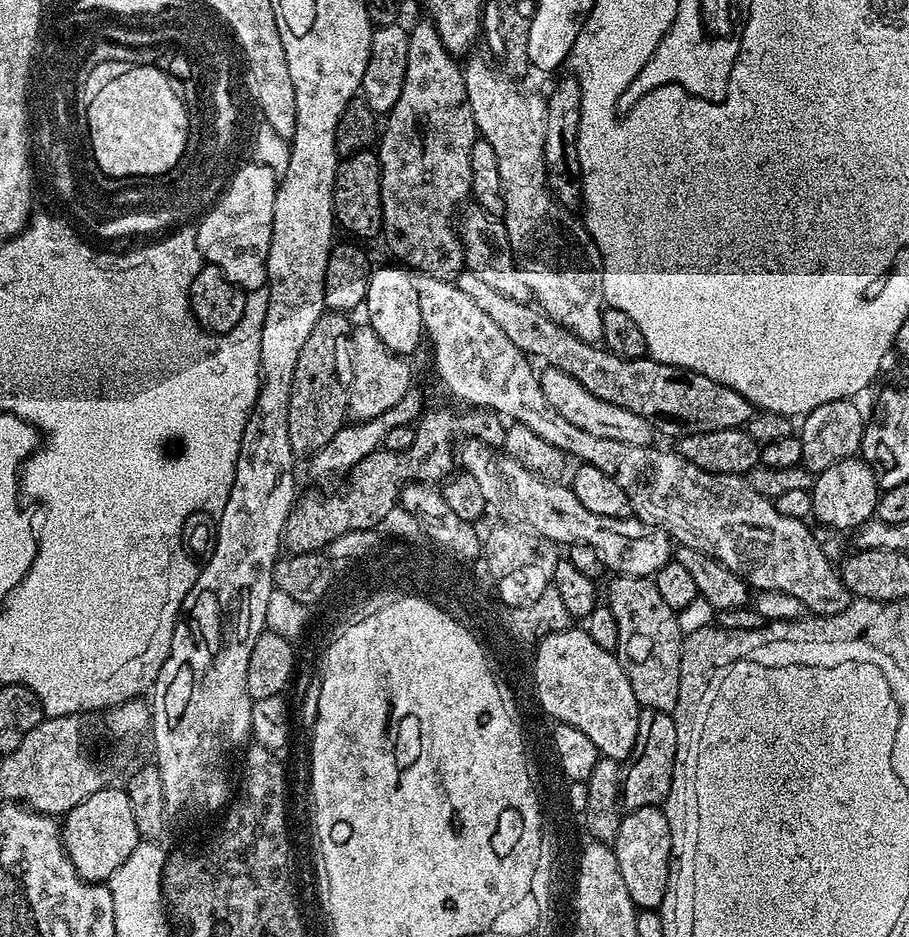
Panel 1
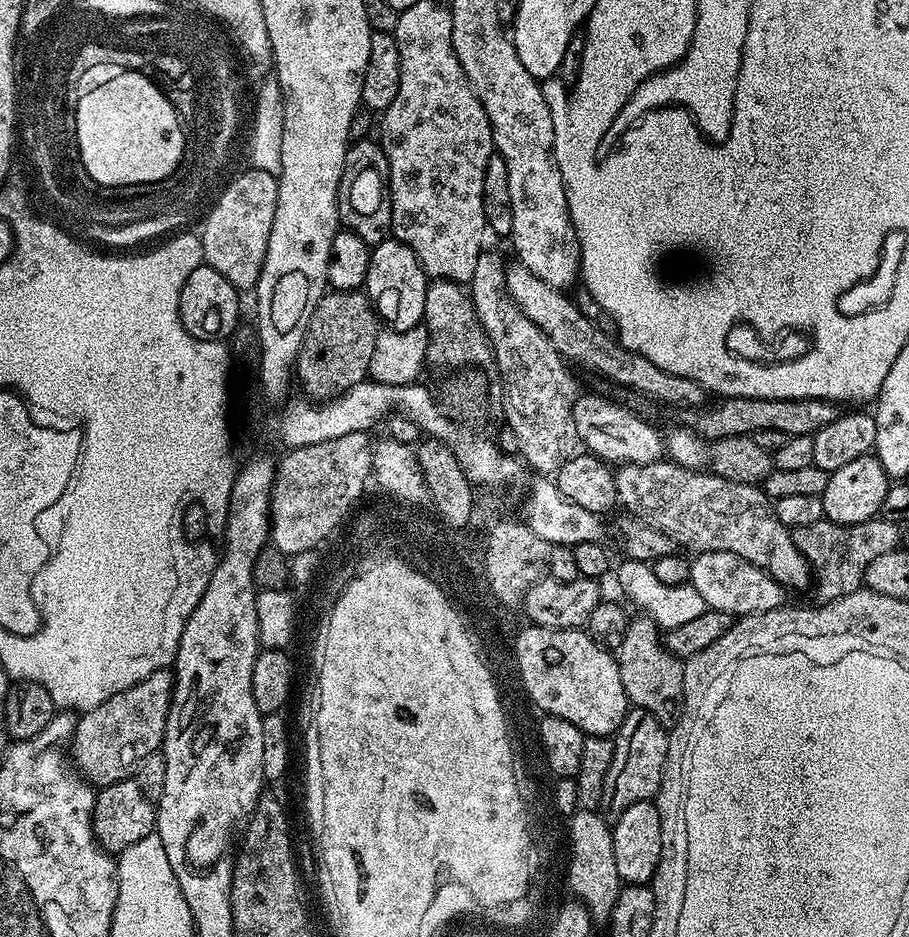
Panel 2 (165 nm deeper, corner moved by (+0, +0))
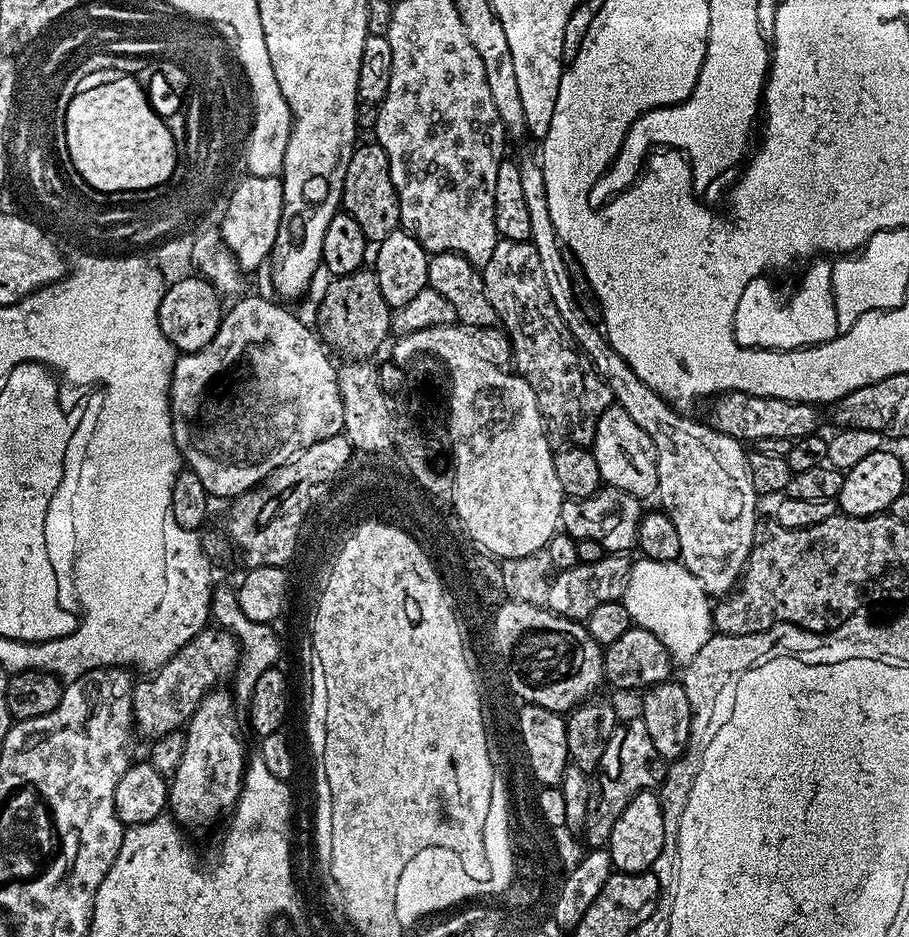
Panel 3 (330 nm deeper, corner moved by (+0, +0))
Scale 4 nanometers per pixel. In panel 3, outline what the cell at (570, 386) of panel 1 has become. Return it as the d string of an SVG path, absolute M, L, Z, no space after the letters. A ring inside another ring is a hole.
M619 406L608 408L598 418L596 433L590 445L590 451L594 454L594 462L598 462L601 481L607 487L626 490L626 494L637 498L652 496L658 486L658 462L654 442L650 434L626 410Z

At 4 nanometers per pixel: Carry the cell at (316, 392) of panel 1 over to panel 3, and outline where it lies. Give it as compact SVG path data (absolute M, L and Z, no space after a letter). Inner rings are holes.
M372 270L351 272L329 279L325 297L315 312L320 319L318 332L323 343L333 353L341 352L348 360L372 358L379 350L380 343L387 338L388 332L390 333L394 315L393 309L388 307L386 298L382 298L378 278Z

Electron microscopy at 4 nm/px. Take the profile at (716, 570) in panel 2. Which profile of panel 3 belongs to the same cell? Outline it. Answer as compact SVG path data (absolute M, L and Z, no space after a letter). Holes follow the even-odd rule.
M532 160L519 161L522 187L526 206L530 210L531 243L538 250L542 262L542 274L550 289L550 298L562 314L562 322L570 330L576 347L591 360L604 385L612 391L613 401L638 422L650 434L658 462L658 486L655 495L660 496L659 507L668 515L670 522L678 526L678 538L682 545L679 563L690 570L692 579L702 582L709 597L723 598L732 591L744 575L744 567L754 542L754 526L758 519L756 500L758 493L752 481L750 456L741 441L722 434L711 423L699 424L688 416L679 416L677 409L630 370L628 363L608 344L608 337L592 321L586 318L582 306L574 294L574 272L564 261L565 249L556 236L554 222L550 222L550 210L546 206L546 178L543 167Z

